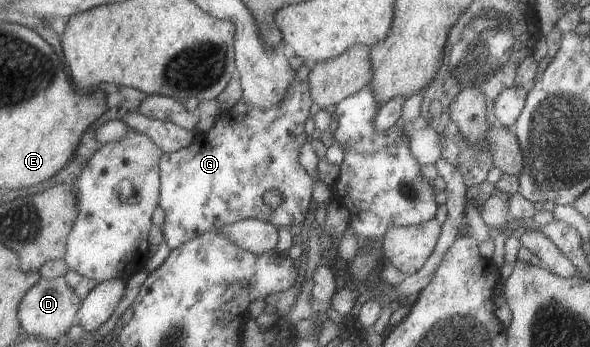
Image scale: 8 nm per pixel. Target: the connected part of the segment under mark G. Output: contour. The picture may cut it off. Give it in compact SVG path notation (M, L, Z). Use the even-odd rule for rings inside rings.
M304 60L303 65L296 70L291 88L280 103L263 109L240 98L233 107L220 114L208 132L197 132L190 146L162 156L160 206L166 214L162 232L164 240L168 241L173 250L201 234L220 231L223 226L244 219L260 219L274 223L277 227L304 224L312 204L312 188L316 181L300 162L301 148L309 135L304 130L304 124L312 116L310 108L315 103L310 82L312 66L313 63ZM270 189L281 190L284 194L284 204L280 208L272 208L264 202L263 196Z

